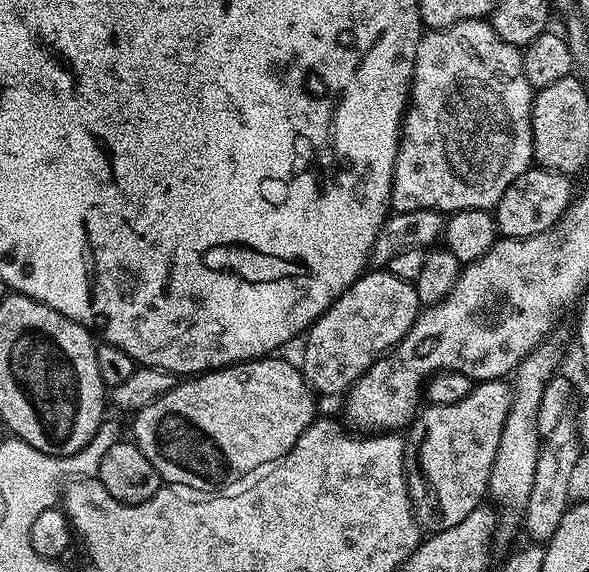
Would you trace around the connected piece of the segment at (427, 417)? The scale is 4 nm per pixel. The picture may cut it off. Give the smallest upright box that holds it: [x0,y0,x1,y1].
[405,380,512,531]

